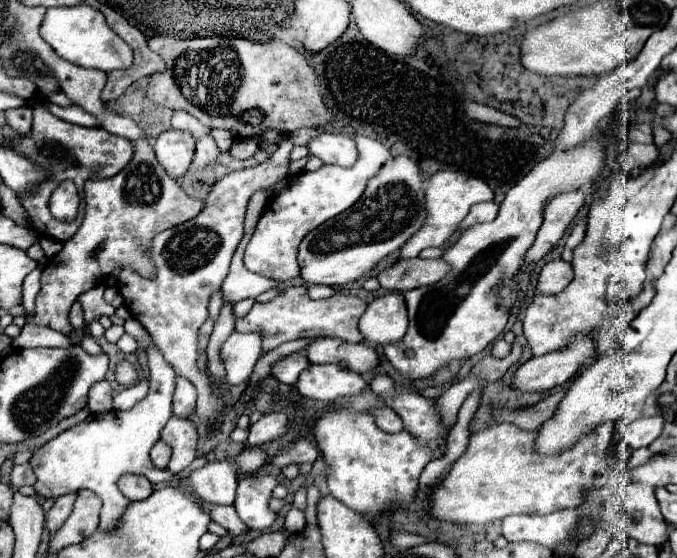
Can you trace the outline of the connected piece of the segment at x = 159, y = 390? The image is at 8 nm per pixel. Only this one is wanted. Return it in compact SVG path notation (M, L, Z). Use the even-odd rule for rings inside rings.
M151 342L145 348L149 356L149 370L151 370L151 388L149 394L135 404L131 410L117 412L109 410L103 414L91 412L83 422L75 424L73 428L61 432L41 448L37 448L29 460L33 472L37 476L35 490L45 498L57 498L69 492L77 492L87 488L95 492L103 500L101 508L101 522L99 528L109 530L117 524L119 516L125 512L129 500L117 488L117 482L125 474L143 475L153 485L171 479L173 488L183 486L183 478L171 474L169 470L159 470L153 466L149 458L149 448L159 440L159 434L167 420L173 414L173 390L175 390L175 370L171 364L159 354L159 348Z

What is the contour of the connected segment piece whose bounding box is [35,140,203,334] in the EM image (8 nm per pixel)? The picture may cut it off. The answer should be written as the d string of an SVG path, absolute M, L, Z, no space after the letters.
M137 140L135 142L135 156L129 162L127 168L123 168L117 176L109 180L97 180L97 182L87 182L85 184L85 220L81 228L75 232L73 238L69 238L63 244L63 250L55 256L49 258L43 274L41 274L41 292L37 294L35 300L35 322L41 326L49 326L53 330L59 330L63 334L69 334L73 326L69 324L69 310L71 304L77 300L79 294L87 292L93 286L99 286L105 282L105 278L115 270L115 268L133 268L139 276L143 278L155 278L155 264L151 262L149 248L153 238L167 230L175 228L199 214L203 210L203 200L193 200L189 198L183 188L165 174L163 166L159 166L153 146L147 140Z

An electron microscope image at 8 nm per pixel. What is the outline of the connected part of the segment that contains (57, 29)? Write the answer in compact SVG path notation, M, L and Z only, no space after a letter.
M87 4L73 8L49 8L41 24L41 36L51 44L57 56L81 68L115 70L129 68L133 64L133 50L107 26L103 14Z

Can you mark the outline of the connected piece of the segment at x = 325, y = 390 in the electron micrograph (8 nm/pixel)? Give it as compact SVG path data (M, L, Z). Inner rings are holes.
M313 364L299 376L297 382L301 396L319 398L325 402L333 402L345 394L359 394L367 388L369 384L363 380L363 376L335 364Z

